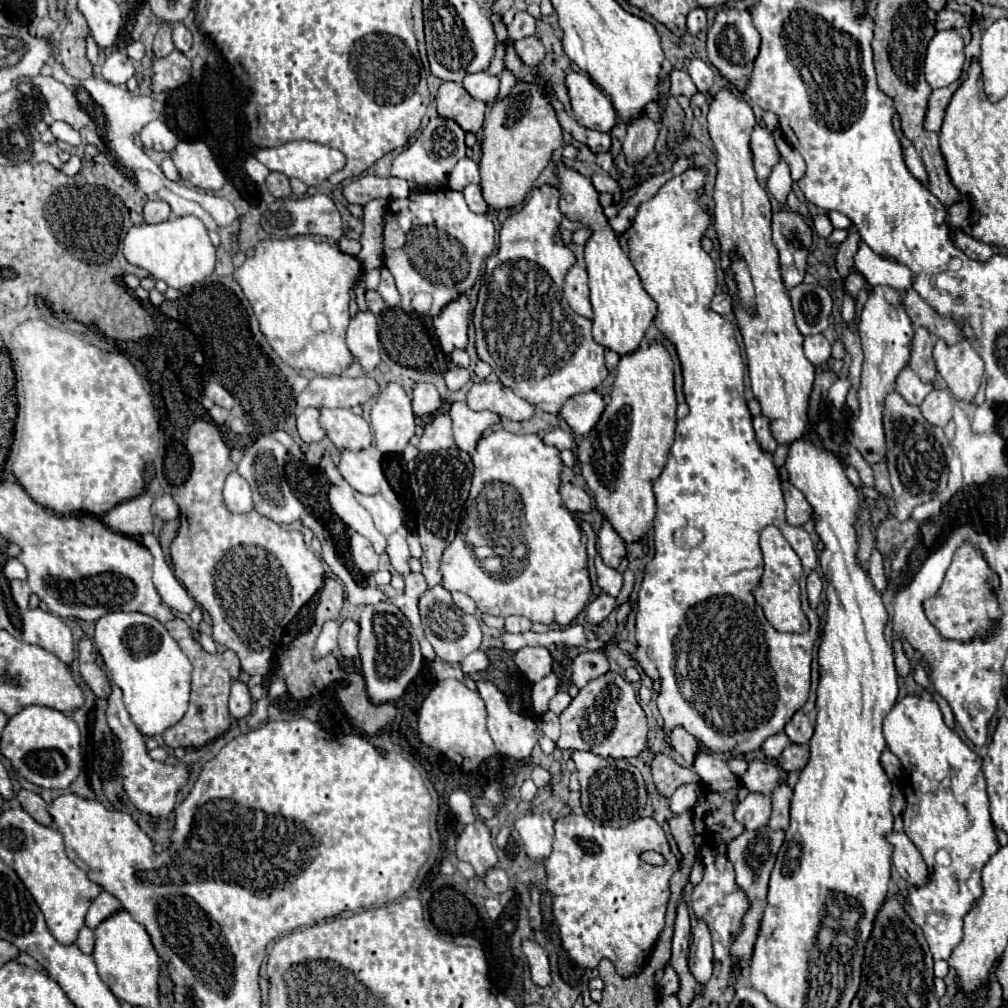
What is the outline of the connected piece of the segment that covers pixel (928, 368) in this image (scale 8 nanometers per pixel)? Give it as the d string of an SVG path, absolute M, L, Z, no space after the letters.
M925 328L915 330L915 342L911 342L909 366L911 366L911 370L915 370L915 374L919 374L919 378L923 378L923 382L933 382L933 378L937 374L935 362L933 362L935 342L937 342L937 338L931 336Z

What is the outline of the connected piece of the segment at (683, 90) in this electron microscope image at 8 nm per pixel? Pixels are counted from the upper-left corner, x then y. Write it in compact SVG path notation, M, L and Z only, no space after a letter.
M671 70L669 74L669 80L671 80L671 88L669 88L669 94L671 96L693 96L697 92L695 84L691 82L689 74L685 70Z

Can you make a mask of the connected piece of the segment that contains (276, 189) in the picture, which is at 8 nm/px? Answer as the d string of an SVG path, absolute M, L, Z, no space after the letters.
M271 172L267 176L267 190L275 196L275 198L281 198L281 200L287 200L291 196L291 184L289 184L289 178L285 174L279 174L279 172Z

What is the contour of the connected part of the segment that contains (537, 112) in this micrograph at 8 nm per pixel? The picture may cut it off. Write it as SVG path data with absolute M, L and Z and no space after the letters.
M517 82L505 100L493 104L483 124L483 156L479 168L481 192L489 210L505 212L521 204L533 188L537 176L551 162L553 150L561 144L561 126L549 100L539 92L535 84Z

